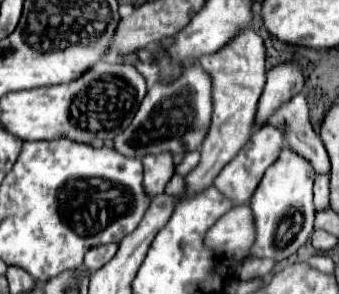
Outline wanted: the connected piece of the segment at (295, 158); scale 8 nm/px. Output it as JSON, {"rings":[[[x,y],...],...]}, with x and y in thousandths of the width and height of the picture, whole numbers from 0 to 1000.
{"rings":[[[835,500],[817,548],[782,582],[758,650],[740,670],[740,711],[752,731],[758,813],[740,847],[740,874],[788,874],[788,881],[847,881],[858,874],[923,793],[923,609],[929,582],[912,548],[858,500]]]}

